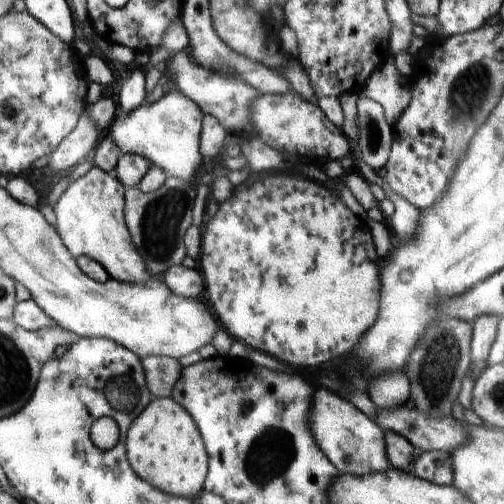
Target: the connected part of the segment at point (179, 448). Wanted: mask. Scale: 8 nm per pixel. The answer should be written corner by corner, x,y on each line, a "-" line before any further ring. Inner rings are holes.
153,398
133,420
125,436
125,454
131,470
145,482
175,498
195,496
205,480
207,456
201,432
189,412
169,398

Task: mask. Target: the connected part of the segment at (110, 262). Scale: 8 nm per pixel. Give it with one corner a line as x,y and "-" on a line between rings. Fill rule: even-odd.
97,166
91,168
85,176
65,188
53,210
57,216
57,232
73,258
79,260
81,256
87,256
95,260
105,268
109,280
117,282
147,284
153,278
137,254
125,226
125,190
115,176
109,176

